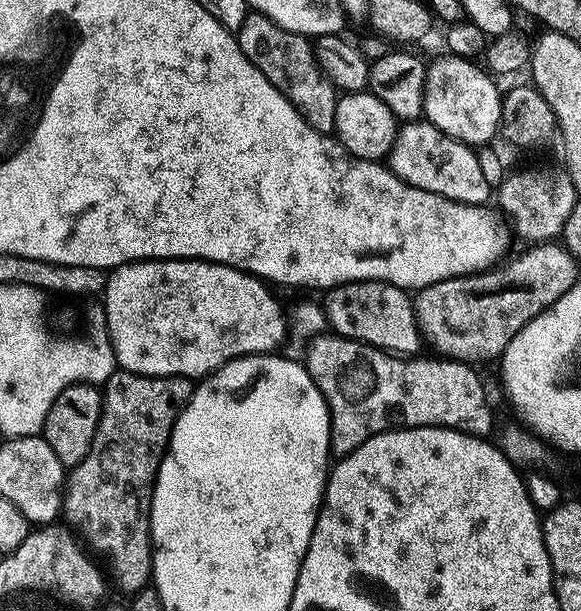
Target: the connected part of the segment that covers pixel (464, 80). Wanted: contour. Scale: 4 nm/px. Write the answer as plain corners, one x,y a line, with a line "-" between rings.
442,55
435,62
427,65
427,78
425,79
425,91
423,92
423,112
426,120
436,125
445,135
449,135
458,141
472,147
480,147
488,144
499,131
499,119
501,113
501,89
495,86
495,81
483,69
474,65
475,61
466,57
454,55

